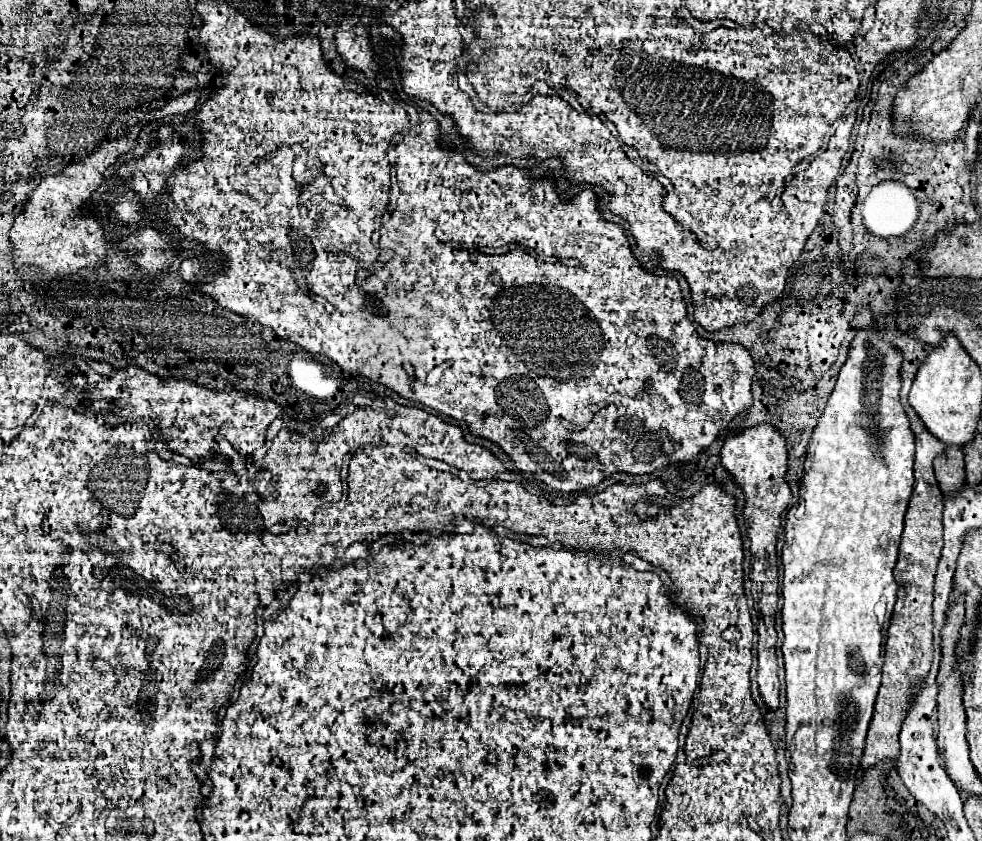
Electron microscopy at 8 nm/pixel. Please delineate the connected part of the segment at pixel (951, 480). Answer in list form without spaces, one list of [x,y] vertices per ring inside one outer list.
[[[945,447],[945,451],[937,455],[933,467],[935,467],[935,477],[943,495],[953,495],[963,487],[965,461],[963,461],[961,447]]]

